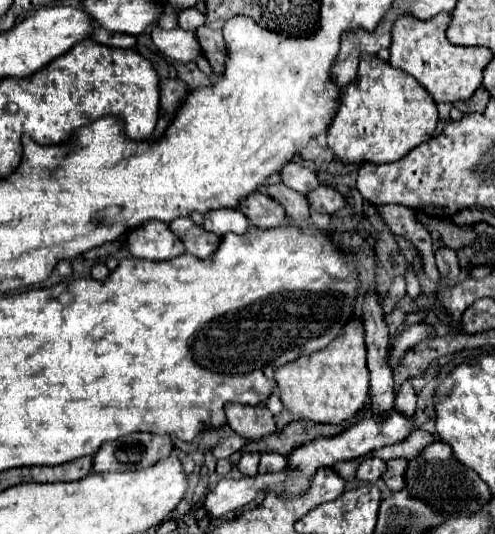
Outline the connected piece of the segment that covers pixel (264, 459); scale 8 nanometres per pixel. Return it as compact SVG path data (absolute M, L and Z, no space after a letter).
M264 453L260 457L260 465L258 465L258 473L270 473L270 471L280 471L286 467L286 457L282 457L280 453Z

